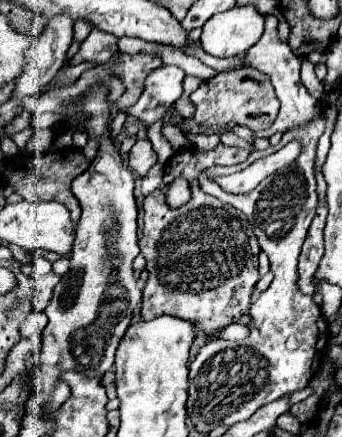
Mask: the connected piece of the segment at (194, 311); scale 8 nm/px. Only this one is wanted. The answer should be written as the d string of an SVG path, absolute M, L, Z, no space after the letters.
M217 144L213 150L201 152L195 146L177 150L165 164L163 182L185 178L191 186L191 200L179 208L169 208L165 192L153 192L143 200L143 236L139 240L141 254L147 258L147 284L143 288L143 320L169 314L195 322L197 330L213 336L221 328L237 322L251 306L251 294L259 280L259 244L245 214L227 208L203 194L195 186L195 174L207 166L231 166L247 160L249 150L227 148Z

